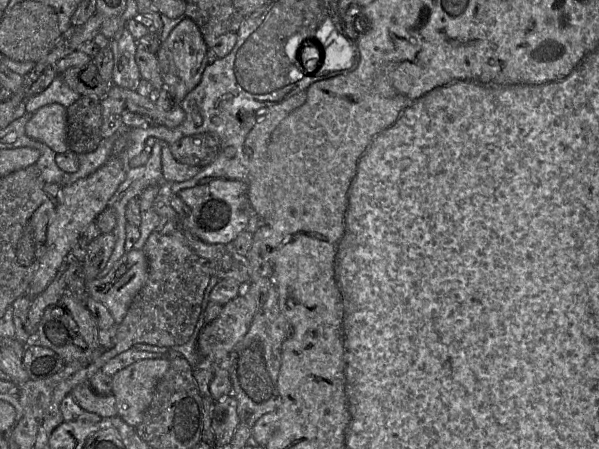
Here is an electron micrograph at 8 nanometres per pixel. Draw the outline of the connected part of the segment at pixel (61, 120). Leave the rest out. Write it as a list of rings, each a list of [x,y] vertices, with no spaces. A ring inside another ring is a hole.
[[[51,103],[33,113],[25,125],[28,137],[49,146],[56,153],[69,151],[67,142],[67,108]]]

